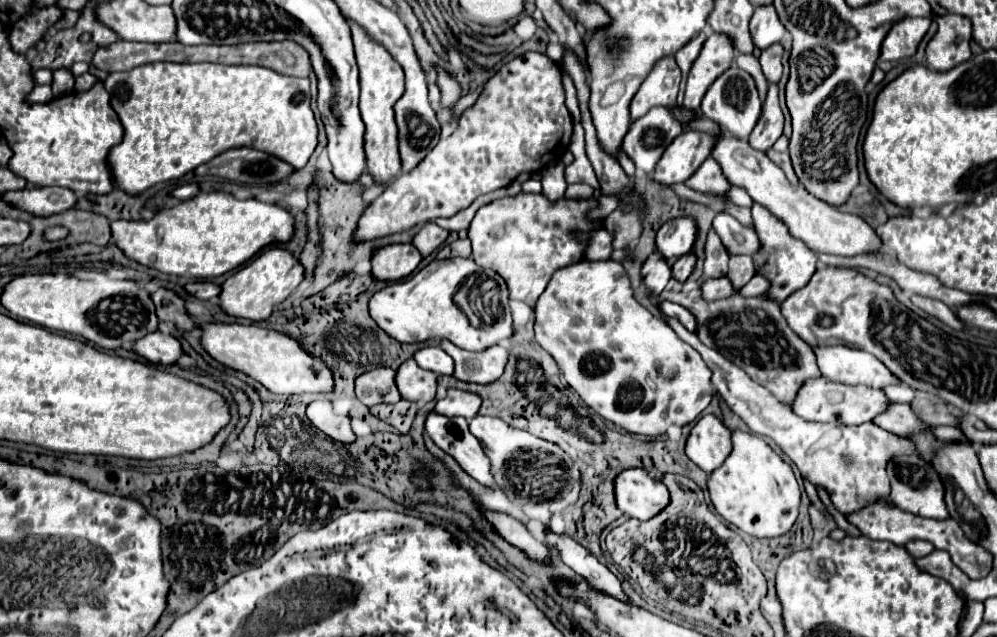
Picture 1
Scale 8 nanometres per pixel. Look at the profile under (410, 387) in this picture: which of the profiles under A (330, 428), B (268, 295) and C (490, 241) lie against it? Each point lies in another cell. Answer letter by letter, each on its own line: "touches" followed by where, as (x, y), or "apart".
A: apart
B: apart
C: apart

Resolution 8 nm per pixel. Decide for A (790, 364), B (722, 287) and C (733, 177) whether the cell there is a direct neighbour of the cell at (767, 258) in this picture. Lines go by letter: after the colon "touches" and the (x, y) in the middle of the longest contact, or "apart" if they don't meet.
A: touches (771, 299)
B: apart
C: touches (787, 227)

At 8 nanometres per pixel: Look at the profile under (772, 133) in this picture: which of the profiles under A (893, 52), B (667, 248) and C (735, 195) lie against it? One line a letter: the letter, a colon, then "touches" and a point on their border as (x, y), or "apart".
A: apart
B: apart
C: apart

